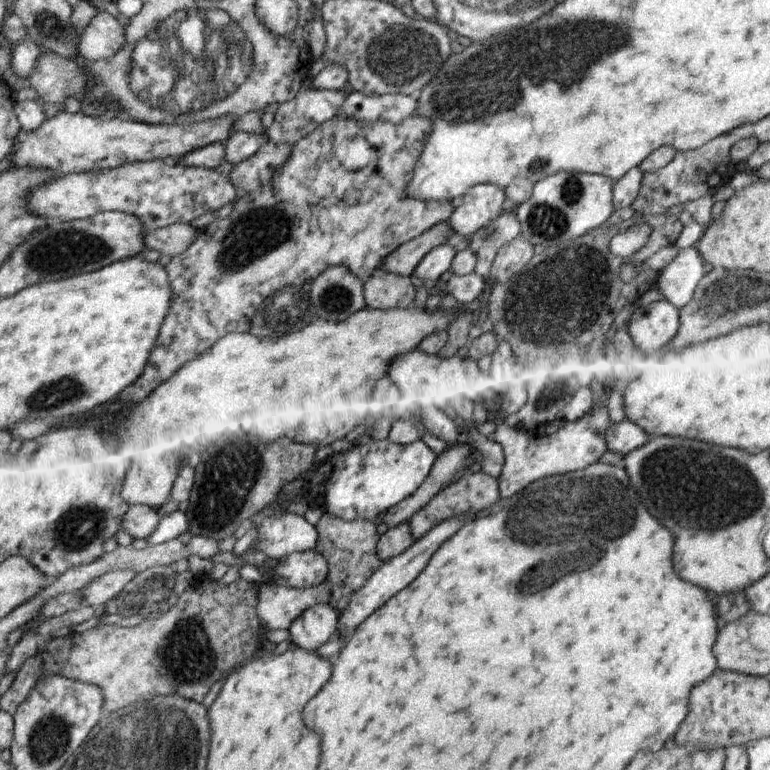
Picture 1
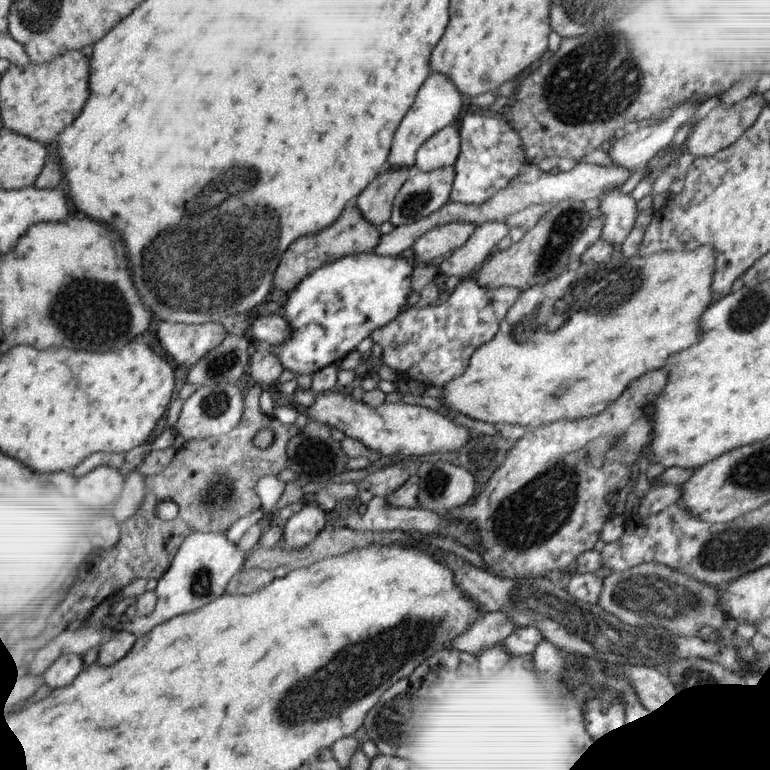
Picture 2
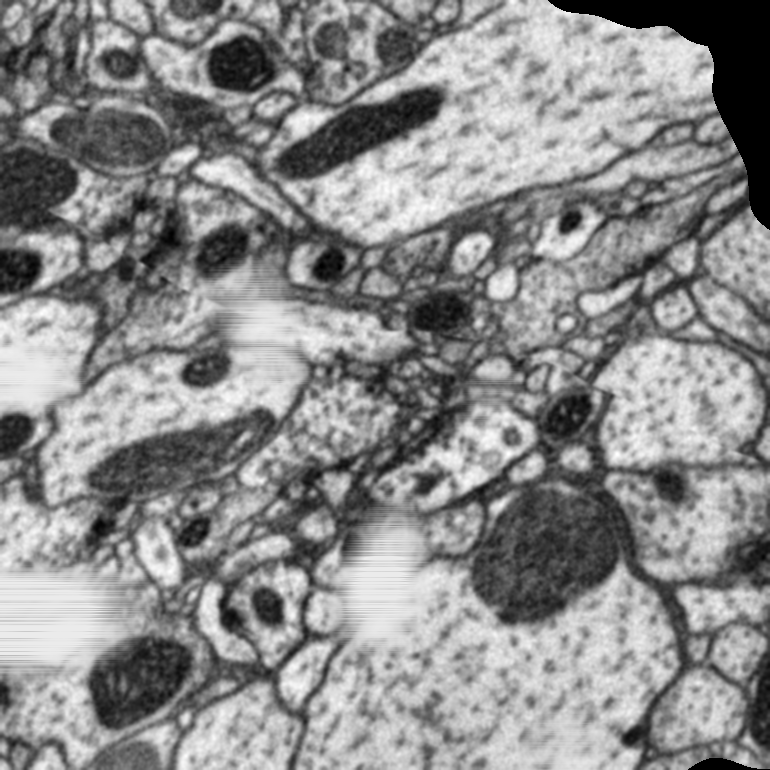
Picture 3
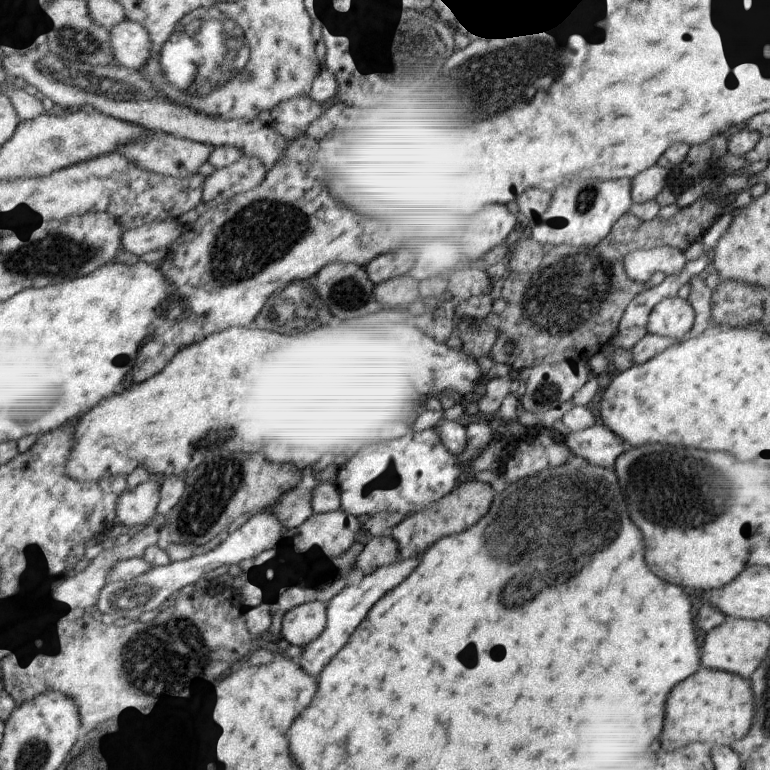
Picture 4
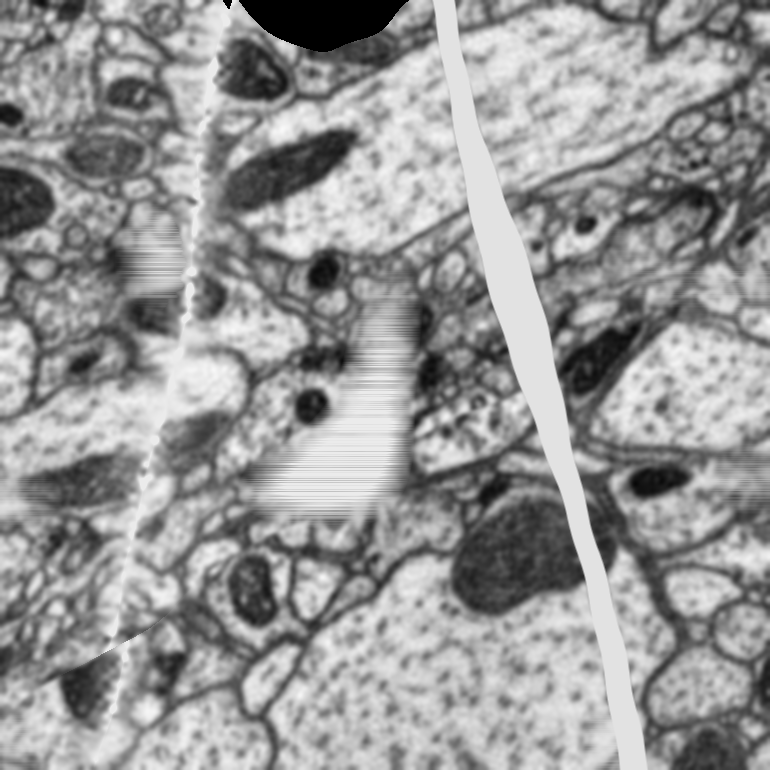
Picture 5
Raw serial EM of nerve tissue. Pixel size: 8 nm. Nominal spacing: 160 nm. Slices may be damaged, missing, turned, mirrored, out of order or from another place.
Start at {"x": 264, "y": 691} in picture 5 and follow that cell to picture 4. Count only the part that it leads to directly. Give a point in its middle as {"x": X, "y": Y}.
{"x": 345, "y": 612}

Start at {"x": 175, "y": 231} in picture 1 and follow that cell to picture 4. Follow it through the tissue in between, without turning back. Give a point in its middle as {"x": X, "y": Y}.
{"x": 156, "y": 235}

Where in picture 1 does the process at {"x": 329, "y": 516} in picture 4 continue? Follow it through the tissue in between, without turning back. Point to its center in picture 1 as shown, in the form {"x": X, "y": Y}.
{"x": 350, "y": 548}

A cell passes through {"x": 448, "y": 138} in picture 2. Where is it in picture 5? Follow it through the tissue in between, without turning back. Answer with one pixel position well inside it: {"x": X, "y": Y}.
{"x": 316, "y": 581}

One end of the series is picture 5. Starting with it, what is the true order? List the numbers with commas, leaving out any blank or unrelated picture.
5, 3, 2, 4, 1

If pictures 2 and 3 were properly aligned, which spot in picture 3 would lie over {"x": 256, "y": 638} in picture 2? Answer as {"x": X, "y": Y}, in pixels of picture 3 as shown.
{"x": 528, "y": 143}

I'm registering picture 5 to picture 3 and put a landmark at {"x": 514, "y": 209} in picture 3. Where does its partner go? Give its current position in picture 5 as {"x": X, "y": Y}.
{"x": 535, "y": 207}

